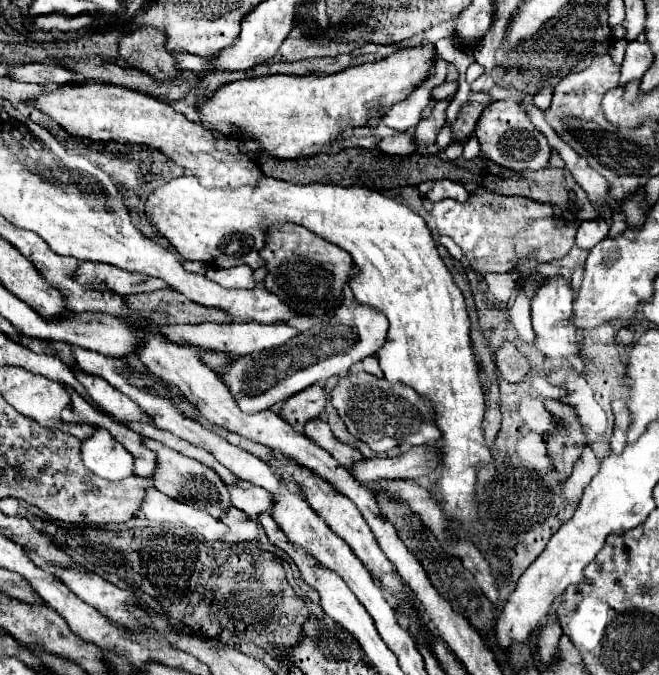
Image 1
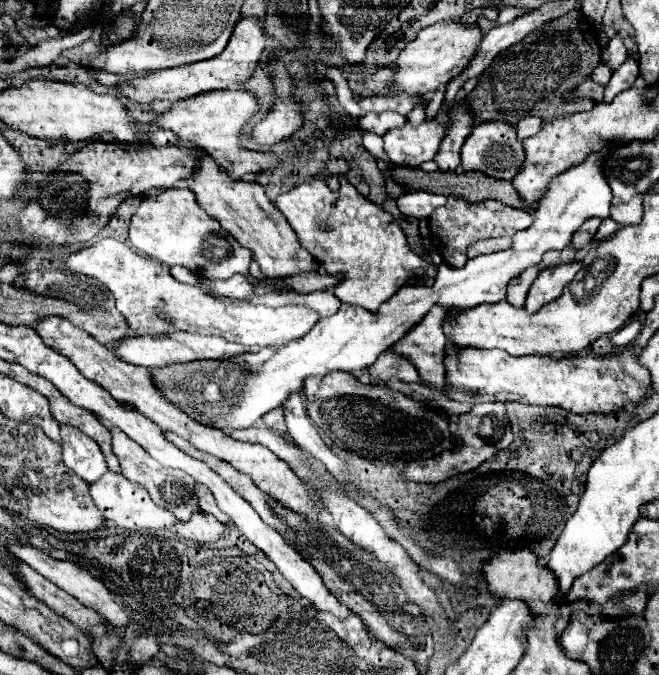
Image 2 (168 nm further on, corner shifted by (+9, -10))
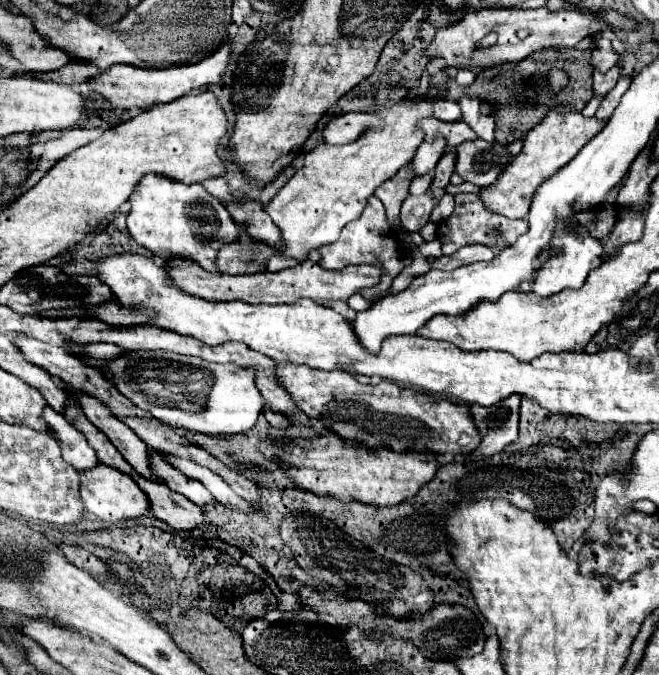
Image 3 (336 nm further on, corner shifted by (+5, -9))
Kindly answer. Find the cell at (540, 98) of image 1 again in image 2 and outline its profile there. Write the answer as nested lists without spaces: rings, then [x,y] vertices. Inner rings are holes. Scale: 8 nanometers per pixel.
[[[524,118],[522,122],[516,124],[516,136],[518,140],[524,140],[524,138],[530,138],[534,134],[538,134],[540,130],[540,118]]]

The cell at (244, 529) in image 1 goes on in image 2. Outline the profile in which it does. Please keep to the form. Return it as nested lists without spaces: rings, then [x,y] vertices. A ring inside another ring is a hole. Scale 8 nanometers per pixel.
[[[194,512],[188,522],[178,522],[176,532],[198,542],[216,542],[224,534],[224,524],[204,512]]]

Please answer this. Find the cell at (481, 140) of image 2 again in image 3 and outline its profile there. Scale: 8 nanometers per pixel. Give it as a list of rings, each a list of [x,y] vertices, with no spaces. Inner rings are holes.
[[[464,141],[456,147],[458,163],[456,173],[478,187],[488,187],[496,183],[500,173],[508,167],[512,161],[512,155],[508,153],[508,145],[494,141],[492,145],[478,145],[478,141]]]

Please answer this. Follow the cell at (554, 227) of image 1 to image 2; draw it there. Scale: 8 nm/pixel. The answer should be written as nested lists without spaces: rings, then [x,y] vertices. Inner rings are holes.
[[[488,238],[488,240],[480,240],[476,244],[472,244],[468,248],[468,258],[474,258],[478,254],[490,254],[490,252],[498,252],[498,250],[506,250],[510,246],[510,238]]]

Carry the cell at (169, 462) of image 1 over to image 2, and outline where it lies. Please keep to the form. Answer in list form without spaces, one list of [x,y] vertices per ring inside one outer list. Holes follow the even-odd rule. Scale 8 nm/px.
[[[102,420],[102,424],[106,424],[106,428],[110,428],[112,434],[112,450],[120,460],[120,468],[122,468],[122,476],[128,478],[130,482],[140,484],[142,488],[146,488],[152,496],[152,500],[170,510],[178,520],[188,520],[192,516],[192,512],[198,512],[198,498],[194,496],[194,480],[182,472],[182,470],[172,470],[166,468],[162,464],[158,464],[140,444],[136,444],[132,438],[128,438],[120,428],[114,428],[114,424],[110,424],[108,420]]]

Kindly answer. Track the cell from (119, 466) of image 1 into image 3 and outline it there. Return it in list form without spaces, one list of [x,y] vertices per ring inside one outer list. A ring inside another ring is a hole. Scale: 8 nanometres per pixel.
[[[50,407],[44,411],[44,419],[54,431],[60,449],[62,449],[62,459],[76,467],[78,471],[86,471],[90,467],[96,467],[98,455],[96,451],[88,445],[84,433],[80,433],[64,415],[58,415],[56,411],[50,411]]]

